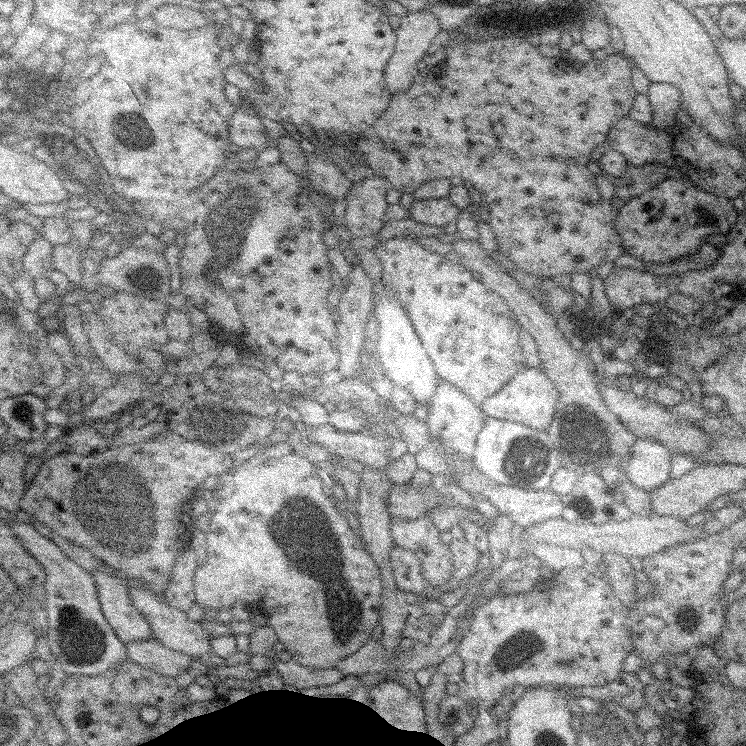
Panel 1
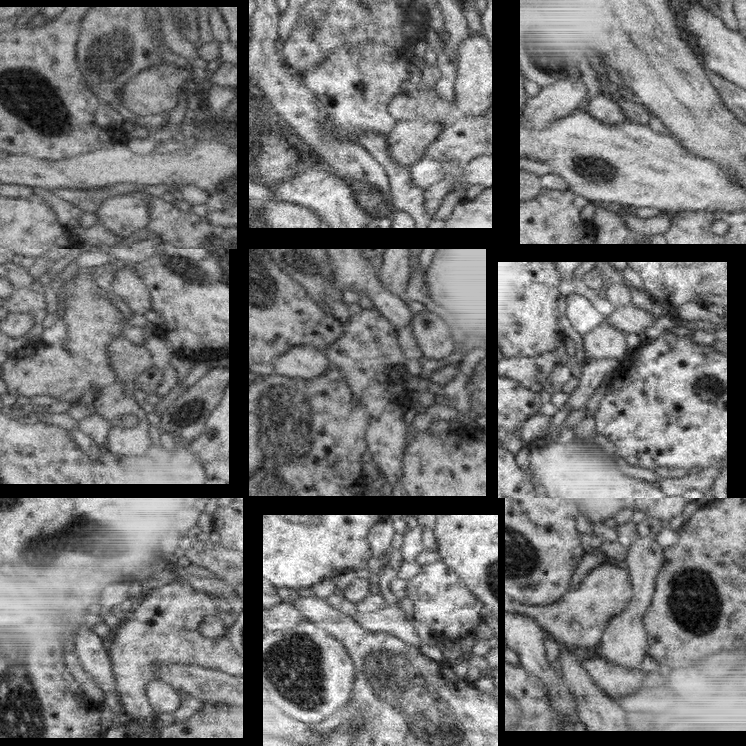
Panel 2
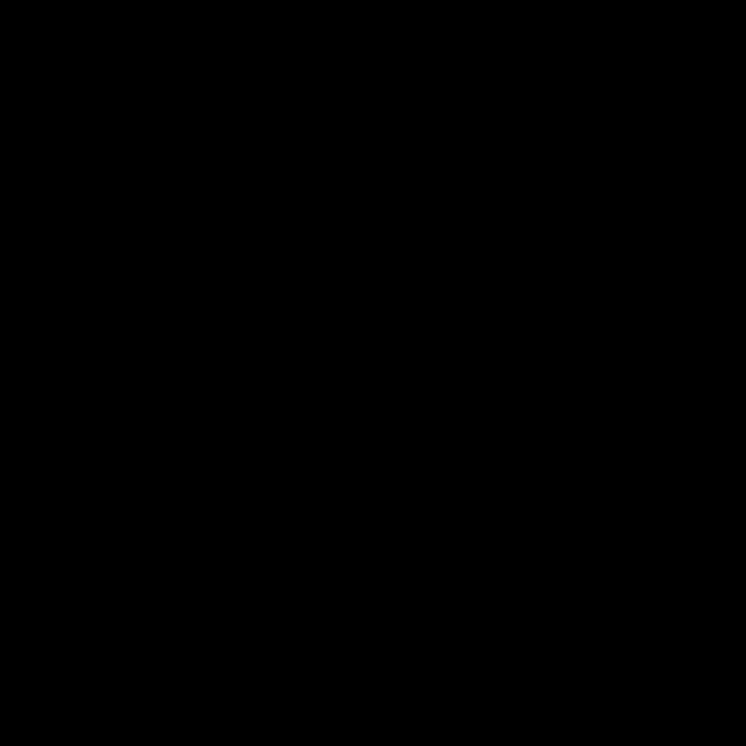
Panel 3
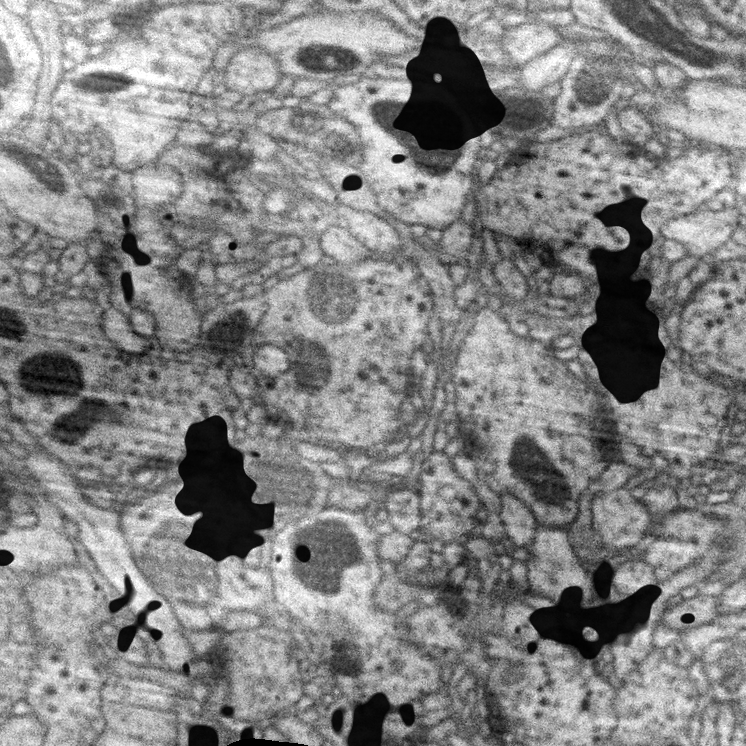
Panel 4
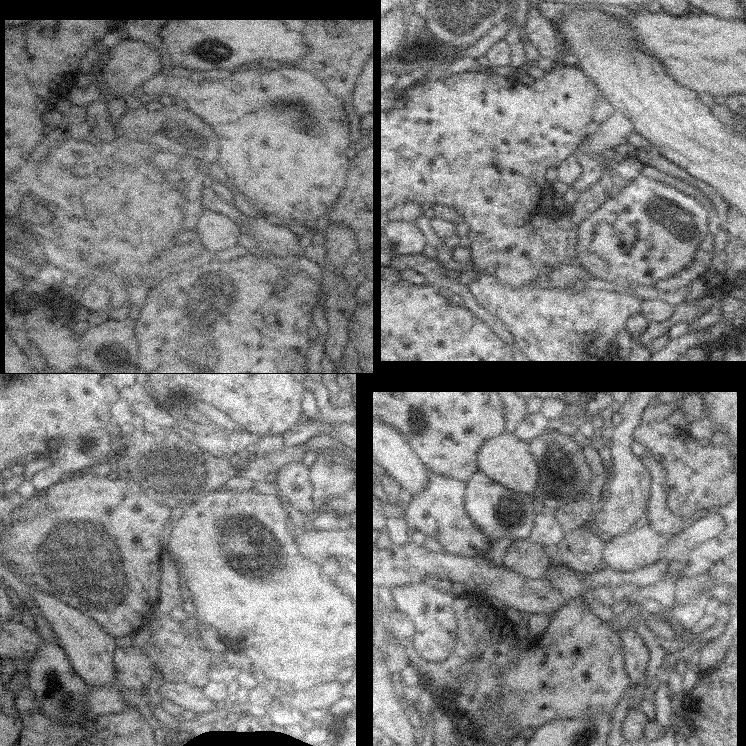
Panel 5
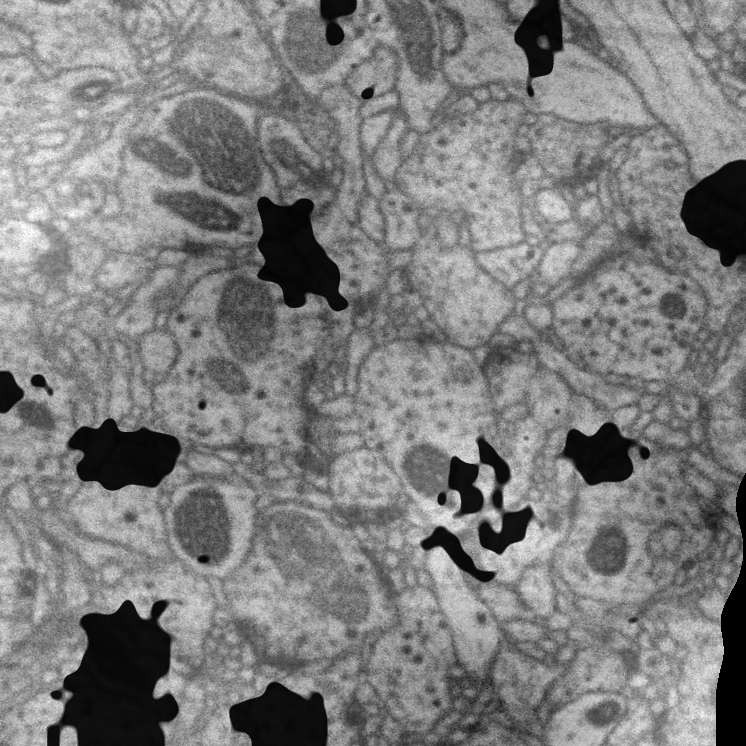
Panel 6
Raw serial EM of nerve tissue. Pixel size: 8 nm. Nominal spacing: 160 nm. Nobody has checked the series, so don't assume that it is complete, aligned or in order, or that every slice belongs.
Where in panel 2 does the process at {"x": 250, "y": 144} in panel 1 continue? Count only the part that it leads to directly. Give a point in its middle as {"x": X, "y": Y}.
{"x": 302, "y": 361}

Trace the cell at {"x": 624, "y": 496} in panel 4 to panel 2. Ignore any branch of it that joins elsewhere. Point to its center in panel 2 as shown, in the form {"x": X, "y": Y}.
{"x": 579, "y": 619}

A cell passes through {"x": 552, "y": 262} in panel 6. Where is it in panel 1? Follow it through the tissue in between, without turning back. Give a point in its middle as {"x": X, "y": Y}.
{"x": 664, "y": 99}

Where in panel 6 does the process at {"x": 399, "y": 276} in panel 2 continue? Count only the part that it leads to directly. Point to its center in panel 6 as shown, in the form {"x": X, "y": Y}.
{"x": 376, "y": 129}

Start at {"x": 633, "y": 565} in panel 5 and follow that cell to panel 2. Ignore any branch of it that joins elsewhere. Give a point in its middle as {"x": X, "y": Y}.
{"x": 618, "y": 682}

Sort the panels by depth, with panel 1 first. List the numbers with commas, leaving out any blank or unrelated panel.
1, 5, 4, 2, 6

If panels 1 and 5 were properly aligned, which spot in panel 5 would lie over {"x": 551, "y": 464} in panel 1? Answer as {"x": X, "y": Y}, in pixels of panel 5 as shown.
{"x": 536, "y": 514}

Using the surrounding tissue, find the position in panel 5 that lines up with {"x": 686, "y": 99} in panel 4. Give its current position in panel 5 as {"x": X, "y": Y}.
{"x": 551, "y": 24}

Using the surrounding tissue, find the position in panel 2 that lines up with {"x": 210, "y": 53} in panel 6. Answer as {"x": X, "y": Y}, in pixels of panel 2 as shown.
{"x": 227, "y": 183}

